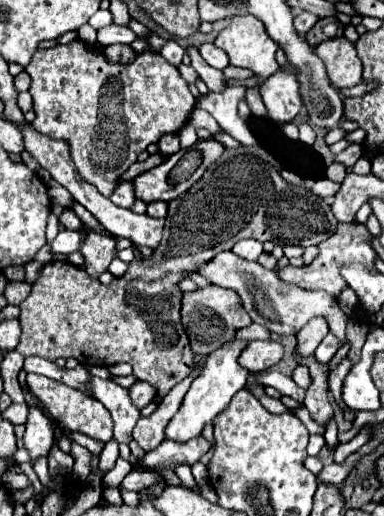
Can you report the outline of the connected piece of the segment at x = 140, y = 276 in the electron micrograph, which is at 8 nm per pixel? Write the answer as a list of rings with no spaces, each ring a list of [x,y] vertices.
[[[237,155],[237,157],[233,157],[233,159],[225,161],[225,163],[211,165],[211,167],[205,171],[205,175],[203,175],[189,191],[185,191],[183,195],[179,195],[179,199],[173,199],[173,201],[169,203],[169,211],[167,211],[167,217],[165,217],[165,229],[163,229],[163,237],[161,237],[161,241],[159,241],[159,247],[153,249],[151,257],[135,257],[135,259],[129,263],[127,271],[125,271],[121,277],[117,277],[115,281],[111,281],[109,285],[99,283],[97,279],[89,277],[85,271],[81,271],[79,267],[75,267],[75,265],[71,265],[71,263],[65,263],[65,261],[51,261],[51,263],[47,263],[47,265],[43,267],[39,279],[31,285],[31,295],[19,305],[19,307],[21,307],[19,323],[21,323],[21,327],[23,327],[23,337],[21,337],[21,343],[17,345],[17,351],[19,351],[21,355],[25,355],[25,357],[35,355],[35,357],[43,357],[43,359],[49,359],[49,361],[55,361],[55,359],[59,359],[59,357],[63,357],[63,359],[73,357],[73,359],[77,359],[81,365],[103,365],[103,367],[109,367],[109,365],[115,365],[115,363],[129,363],[129,365],[133,367],[133,375],[135,375],[137,379],[147,381],[149,385],[153,385],[153,387],[157,389],[159,397],[165,397],[165,395],[169,393],[171,387],[175,387],[177,383],[181,383],[181,381],[193,371],[193,351],[191,351],[191,347],[189,347],[189,339],[187,339],[187,333],[185,333],[185,329],[183,329],[183,325],[181,325],[181,315],[179,315],[179,311],[181,311],[181,297],[183,297],[183,291],[179,289],[179,281],[183,281],[189,273],[197,271],[197,265],[203,265],[203,263],[211,261],[217,253],[229,251],[229,249],[231,249],[237,241],[241,241],[241,239],[257,239],[257,241],[261,241],[261,243],[273,241],[275,245],[301,245],[301,247],[309,247],[309,245],[319,245],[319,243],[323,243],[323,241],[329,239],[335,231],[337,231],[337,219],[335,219],[333,211],[331,211],[331,205],[329,205],[325,199],[313,195],[313,193],[307,191],[305,187],[289,185],[289,183],[277,173],[277,169],[275,169],[273,165],[269,165],[267,161],[263,161],[263,159],[259,159],[259,157],[255,157],[255,155]]]

